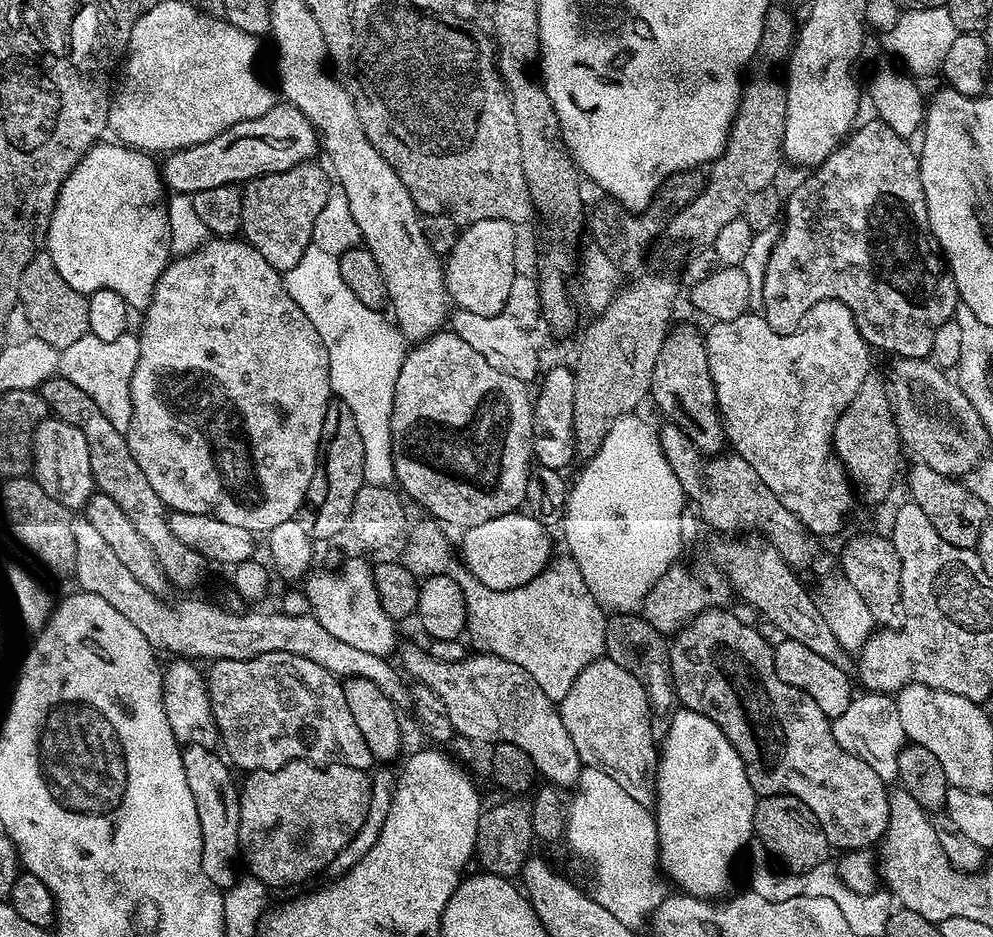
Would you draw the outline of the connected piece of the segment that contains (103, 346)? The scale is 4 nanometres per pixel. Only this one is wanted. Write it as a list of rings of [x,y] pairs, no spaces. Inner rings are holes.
[[[89,334],[78,338],[74,346],[61,351],[59,371],[67,380],[86,390],[86,394],[90,394],[94,402],[98,402],[98,410],[102,410],[102,414],[106,414],[106,418],[114,422],[114,430],[127,433],[132,421],[130,384],[139,357],[139,335],[129,334],[122,338],[114,338],[114,342],[102,342],[102,338],[94,338]]]

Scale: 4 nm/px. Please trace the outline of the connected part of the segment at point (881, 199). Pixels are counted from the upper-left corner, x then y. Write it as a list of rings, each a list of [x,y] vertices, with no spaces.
[[[877,118],[874,122],[866,122],[866,126],[856,128],[821,164],[807,173],[808,177],[786,196],[786,211],[783,213],[784,233],[780,241],[772,248],[768,256],[768,265],[764,268],[764,309],[762,315],[764,321],[776,332],[794,332],[804,319],[808,317],[812,307],[823,300],[837,300],[845,304],[854,314],[854,322],[862,334],[862,338],[873,349],[881,348],[884,352],[893,352],[896,358],[918,358],[923,360],[931,357],[934,346],[934,336],[941,329],[942,324],[953,319],[956,315],[958,297],[956,295],[956,283],[948,270],[948,265],[938,251],[936,239],[928,225],[928,207],[926,206],[926,194],[922,190],[922,174],[920,173],[920,157],[917,149],[912,148],[905,137],[894,134],[886,122]]]

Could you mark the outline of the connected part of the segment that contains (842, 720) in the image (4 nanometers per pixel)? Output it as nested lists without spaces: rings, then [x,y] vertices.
[[[865,691],[863,695],[853,695],[846,711],[832,720],[832,733],[842,750],[866,762],[866,766],[870,766],[870,770],[874,770],[878,778],[886,782],[895,781],[898,776],[896,767],[900,750],[906,743],[902,721],[898,719],[896,701],[891,695],[882,692]]]

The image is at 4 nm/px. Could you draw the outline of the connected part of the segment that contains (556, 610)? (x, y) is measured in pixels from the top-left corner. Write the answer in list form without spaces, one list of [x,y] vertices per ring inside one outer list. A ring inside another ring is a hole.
[[[431,518],[423,519],[416,525],[413,523],[407,533],[408,545],[402,557],[405,567],[419,578],[438,574],[454,578],[454,582],[462,586],[466,598],[466,632],[469,637],[472,635],[477,649],[506,658],[506,662],[514,662],[514,666],[522,666],[522,670],[542,686],[546,698],[553,702],[562,701],[574,686],[579,672],[605,655],[606,612],[594,594],[590,594],[590,586],[586,586],[586,578],[582,578],[578,562],[571,555],[557,555],[542,574],[526,582],[526,586],[514,590],[490,590],[490,586],[482,586],[482,582],[458,559],[453,545],[451,548],[444,537],[445,529]]]

